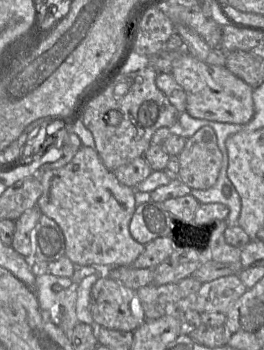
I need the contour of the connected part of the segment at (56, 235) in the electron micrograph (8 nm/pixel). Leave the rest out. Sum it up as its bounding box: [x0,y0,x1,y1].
[31,214,65,263]

